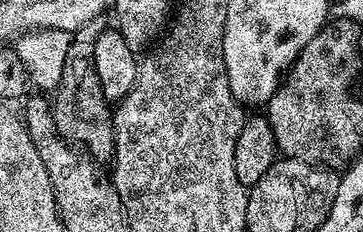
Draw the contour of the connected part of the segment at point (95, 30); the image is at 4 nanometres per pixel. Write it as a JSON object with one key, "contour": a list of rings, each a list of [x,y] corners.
{"contour":[[[101,17],[93,18],[88,20],[88,24],[73,31],[68,56],[64,60],[64,76],[57,90],[53,91],[52,105],[59,138],[64,138],[71,144],[81,144],[85,153],[95,162],[106,164],[114,156],[114,116],[111,103],[107,102],[100,88],[100,76],[96,76],[94,67],[94,45],[102,35],[102,21]]]}

